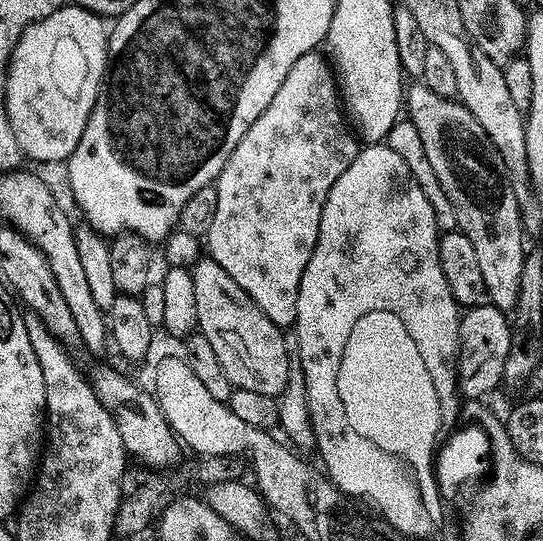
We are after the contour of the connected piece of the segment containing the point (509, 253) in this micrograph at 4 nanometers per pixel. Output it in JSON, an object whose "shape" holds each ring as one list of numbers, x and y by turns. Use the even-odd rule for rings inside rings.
{"shape":[[422,81,412,83,415,84,405,91,406,118,421,137,425,157,429,157,433,173,437,173,441,193,445,193,449,205,453,205,457,230,469,237,477,253,486,298,498,311,514,312,523,272,525,236,519,202,507,180,501,153,497,153,493,141,489,141,485,129,477,125,477,117,462,103,438,96]]}

